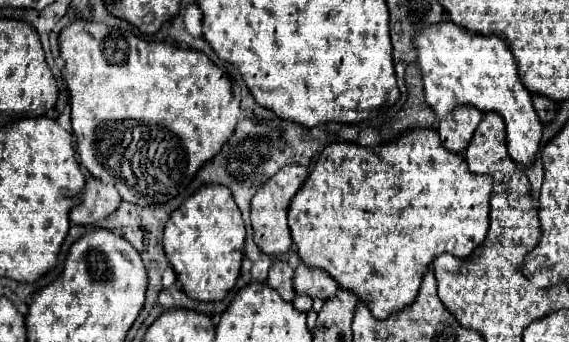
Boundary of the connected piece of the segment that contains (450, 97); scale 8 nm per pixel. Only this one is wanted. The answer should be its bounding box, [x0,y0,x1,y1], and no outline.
[414,19,542,165]

